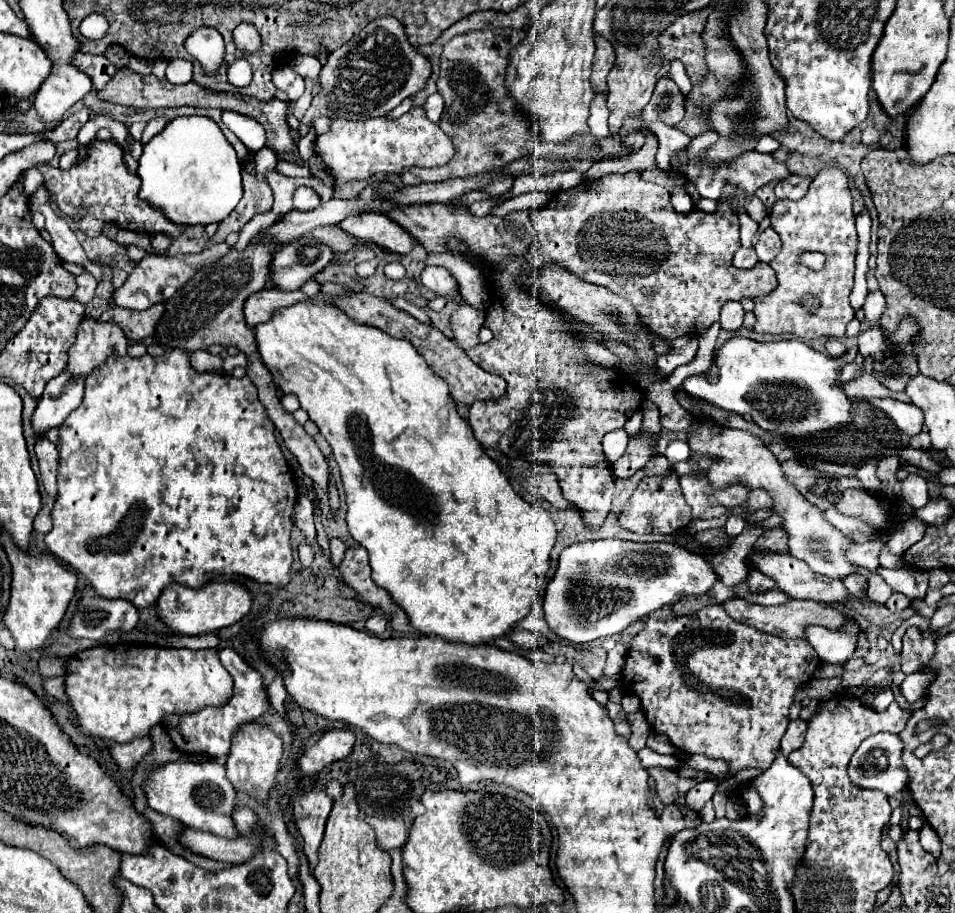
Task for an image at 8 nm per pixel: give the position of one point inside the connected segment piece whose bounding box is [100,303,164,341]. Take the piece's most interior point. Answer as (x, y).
(136, 325)

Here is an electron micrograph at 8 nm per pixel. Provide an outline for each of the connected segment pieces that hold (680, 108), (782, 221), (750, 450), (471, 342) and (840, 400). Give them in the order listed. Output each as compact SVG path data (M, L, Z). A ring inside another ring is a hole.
M660 79L654 89L652 101L642 111L642 119L646 123L662 121L662 123L674 127L676 123L682 121L684 113L686 113L684 95L680 93L678 85L672 79Z
M826 167L822 169L814 181L810 183L810 189L804 199L800 201L788 201L788 199L778 199L772 207L770 213L772 219L772 229L780 235L782 239L782 249L780 253L770 261L770 267L776 271L778 277L778 287L772 291L768 297L756 297L754 301L754 315L756 315L756 333L766 333L766 335L796 335L802 339L818 339L818 337L836 337L842 339L846 333L846 325L854 319L854 311L850 307L850 291L854 287L854 259L856 259L856 227L854 227L854 213L852 213L852 197L850 197L850 187L846 175L838 167ZM804 251L816 251L826 257L826 263L820 271L814 271L798 261L798 255ZM802 295L816 295L822 305L814 311L808 313L798 301Z
M696 421L692 433L694 435L688 437L692 453L718 459L718 463L706 469L706 479L712 489L726 489L740 483L748 489L764 489L770 493L774 499L772 511L782 517L780 527L788 535L788 551L794 559L804 561L814 573L830 579L844 579L856 573L856 567L864 567L868 571L878 569L878 553L882 549L882 541L878 539L870 543L854 543L850 537L842 535L832 523L826 521L824 511L812 505L792 483L786 481L780 463L758 437L740 429L724 429L724 433L716 433L716 429L704 421Z
M460 301L458 309L450 317L450 329L452 329L452 341L462 347L470 349L478 345L478 331L484 323L484 313L482 309L476 309L464 301Z
M734 337L718 349L714 361L720 371L718 383L710 383L708 375L694 375L684 381L684 387L692 397L706 399L720 409L750 415L760 429L804 439L852 423L852 401L842 391L840 373L856 355L857 347L832 359L800 339L758 343L746 337Z

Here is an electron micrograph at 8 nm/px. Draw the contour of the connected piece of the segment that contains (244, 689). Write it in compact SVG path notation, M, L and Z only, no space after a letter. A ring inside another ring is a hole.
M232 647L220 649L218 657L220 657L222 665L226 667L226 671L234 679L232 697L220 707L204 707L198 713L164 715L164 719L162 719L162 725L168 731L172 743L184 755L204 755L208 759L220 759L220 757L228 755L234 729L248 721L256 721L260 715L270 711L270 701L262 687L262 677Z

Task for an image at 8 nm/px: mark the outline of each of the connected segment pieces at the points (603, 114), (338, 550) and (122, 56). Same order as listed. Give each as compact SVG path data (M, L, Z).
M596 95L592 101L592 109L590 109L590 119L588 119L588 127L590 133L596 137L608 137L608 109L606 109L606 99L602 95Z
M330 539L330 561L334 567L342 563L344 553L346 553L346 545L340 539Z
M108 47L106 57L108 57L108 61L112 61L116 67L126 65L126 61L130 59L130 55L128 55L124 49L120 49L120 47Z

